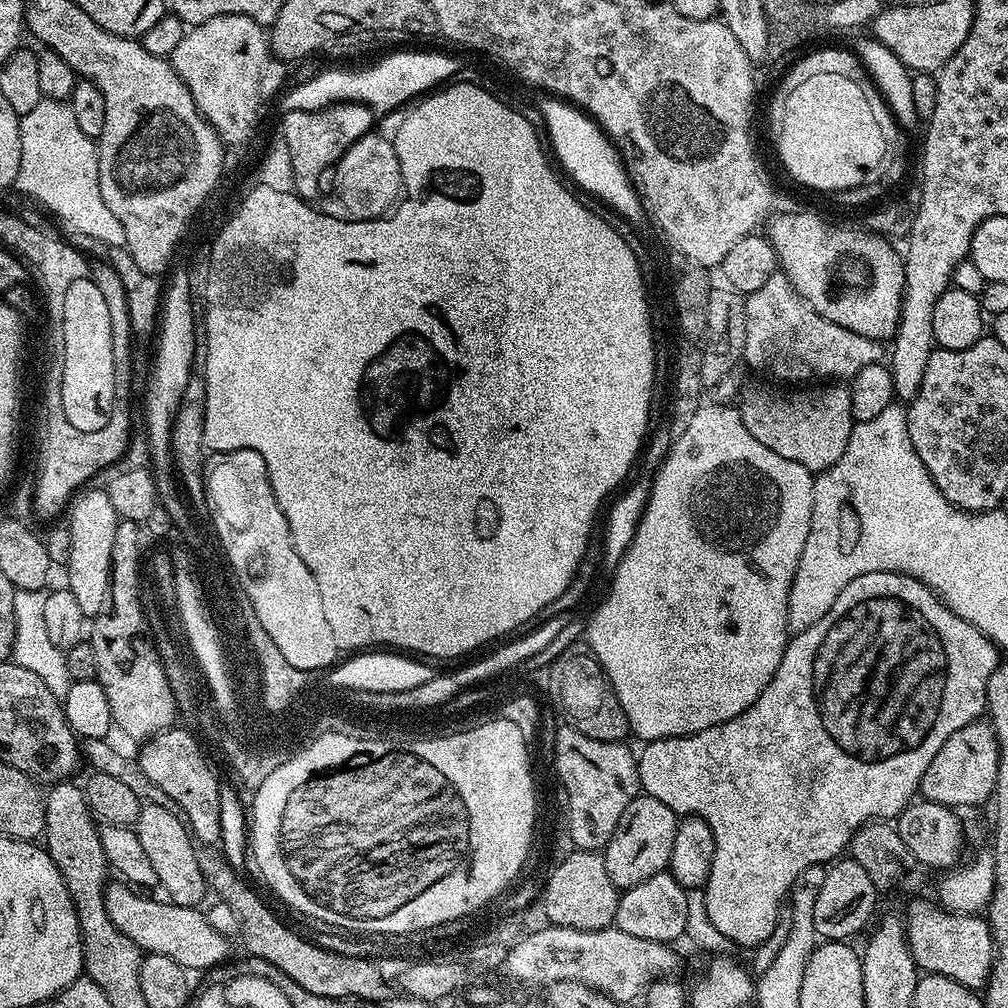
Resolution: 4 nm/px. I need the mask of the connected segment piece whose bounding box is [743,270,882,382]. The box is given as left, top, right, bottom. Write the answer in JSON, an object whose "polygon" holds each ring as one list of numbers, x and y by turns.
{"polygon":[[777,270,762,285,762,290,747,293,744,309,746,346,743,363,761,368,766,375,776,379,773,381,848,382,858,370,881,363,881,341,854,334,854,330,846,330,818,314,796,293,783,271]]}

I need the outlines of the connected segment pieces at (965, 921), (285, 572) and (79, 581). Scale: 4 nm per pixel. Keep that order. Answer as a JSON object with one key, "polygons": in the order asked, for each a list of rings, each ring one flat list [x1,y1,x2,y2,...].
{"polygons":[[[916,900,908,908,906,935,908,948,911,949,916,967,921,973,945,976,973,990,983,989,991,980,996,962,996,943,992,941,992,931,983,915,957,914,945,910,939,903,931,904,928,900]],[[249,448,233,452,213,452,204,460,204,477,208,479,207,488,208,492,211,492,216,522,220,532,224,532,224,544,228,544,232,560,236,561,240,573,243,573,248,592,252,592,252,600,255,600,254,614,262,630,270,634,270,638,279,650,282,650,282,655,290,662,290,666,312,671,331,669,337,663,338,649,334,634,330,631,330,622,326,622,326,610,322,610,322,594,318,594,318,582,314,582,314,574,310,574,306,562,298,558,290,526,274,498,274,490,262,454]],[[92,486,81,491,71,501,67,516,66,527,70,530,70,558,66,565,68,571,66,587,74,594,74,599,78,601,78,607,85,618,95,618,101,615,110,603,108,591,112,577,114,530,118,517,107,491,100,486]]]}

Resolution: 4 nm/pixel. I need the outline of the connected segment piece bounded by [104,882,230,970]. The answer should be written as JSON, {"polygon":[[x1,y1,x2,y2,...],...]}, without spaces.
{"polygon":[[109,883,104,889,106,914,110,914,110,922,114,922,114,926,130,938,130,942,138,945,141,953,166,954,166,958,174,958,174,962,186,970,207,970,223,965,229,959,229,937,218,934,218,930,208,924,207,915,199,907,187,908,171,902,159,904,156,900,143,900,140,897,143,895,135,887,119,883]]}

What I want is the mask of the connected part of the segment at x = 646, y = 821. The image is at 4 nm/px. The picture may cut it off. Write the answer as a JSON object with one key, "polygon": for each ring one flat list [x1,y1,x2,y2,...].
{"polygon":[[647,794,635,796,630,806,622,810,622,818,618,818,618,826,614,826,614,835,602,850,606,874,610,874,610,882,614,882,617,890,638,886,638,882,646,882,646,878,671,865,677,823,678,814,670,810,666,802,658,802,658,798]]}

